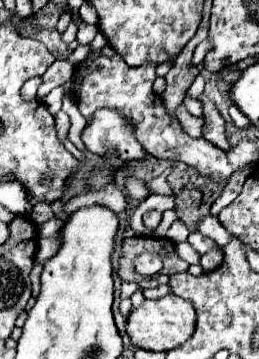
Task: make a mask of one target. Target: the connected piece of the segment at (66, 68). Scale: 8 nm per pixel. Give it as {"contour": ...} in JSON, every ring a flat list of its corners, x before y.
{"contour":[[55,61,45,73,43,73,43,83,39,85,39,91,37,91,37,99,43,99,47,97,47,93,59,85,65,85,71,75,73,75,75,67,69,63,69,61]]}

